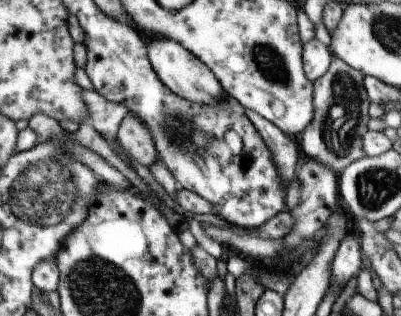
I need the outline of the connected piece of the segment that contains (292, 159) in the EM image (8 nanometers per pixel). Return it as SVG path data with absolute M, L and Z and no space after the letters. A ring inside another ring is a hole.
M252 109L246 111L249 119L252 119L268 146L272 148L273 157L277 167L280 168L281 179L285 180L285 187L289 187L291 181L295 180L297 168L302 160L296 139L285 135L275 123L265 119L256 111Z

